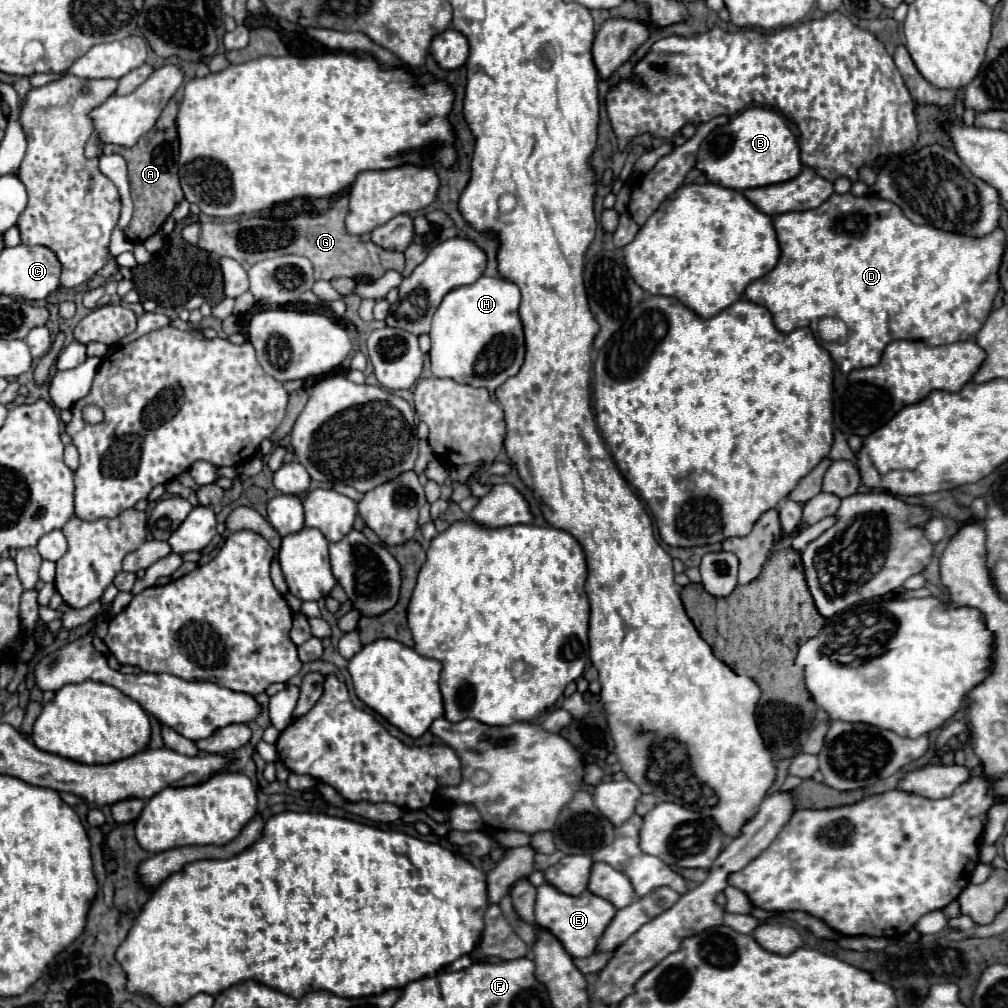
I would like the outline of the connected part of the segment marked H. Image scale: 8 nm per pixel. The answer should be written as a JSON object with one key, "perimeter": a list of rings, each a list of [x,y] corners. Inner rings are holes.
{"perimeter":[[[481,276],[477,282],[469,286],[459,286],[451,290],[443,298],[443,302],[439,304],[431,320],[429,358],[431,358],[433,376],[451,378],[459,384],[469,384],[475,388],[487,388],[489,392],[501,386],[507,378],[515,376],[525,362],[525,336],[523,336],[523,324],[519,318],[519,304],[521,304],[519,286],[505,278]]]}

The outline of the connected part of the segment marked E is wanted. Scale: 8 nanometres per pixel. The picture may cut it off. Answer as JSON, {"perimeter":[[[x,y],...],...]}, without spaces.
{"perimeter":[[[543,882],[537,890],[535,922],[539,926],[545,926],[549,932],[553,932],[573,958],[587,958],[597,950],[599,938],[603,936],[605,928],[613,920],[615,912],[617,912],[617,908],[611,902],[607,902],[605,898],[599,898],[595,894],[589,894],[587,890],[579,896],[567,896],[567,894],[561,894],[559,890],[555,890],[553,886],[549,886],[547,882]]]}

